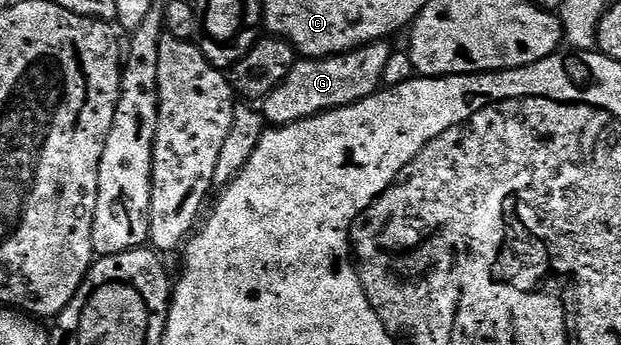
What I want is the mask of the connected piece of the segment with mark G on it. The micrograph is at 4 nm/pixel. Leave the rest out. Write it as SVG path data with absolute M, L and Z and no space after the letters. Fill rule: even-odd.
M390 41L371 42L350 50L348 54L336 54L329 58L303 58L285 76L285 80L261 102L261 113L272 127L287 126L306 118L318 118L329 110L352 106L365 100L383 86L383 73L393 53Z

